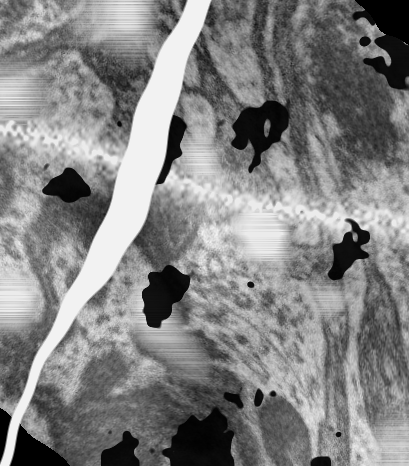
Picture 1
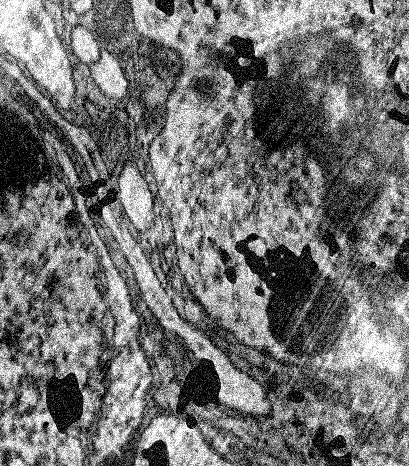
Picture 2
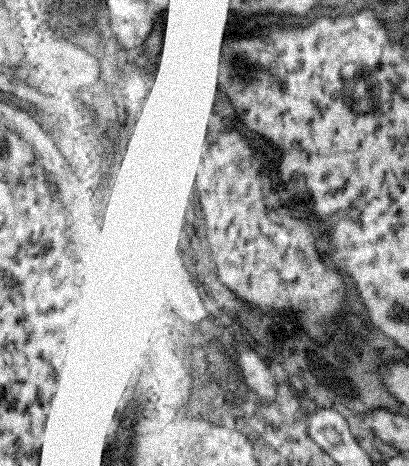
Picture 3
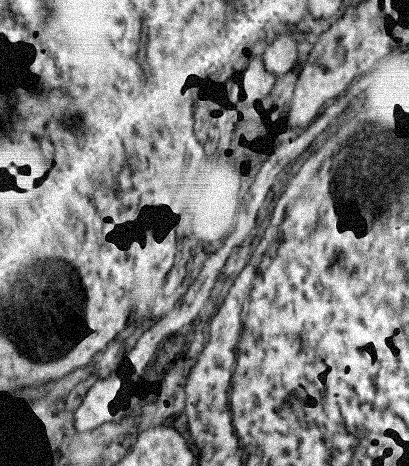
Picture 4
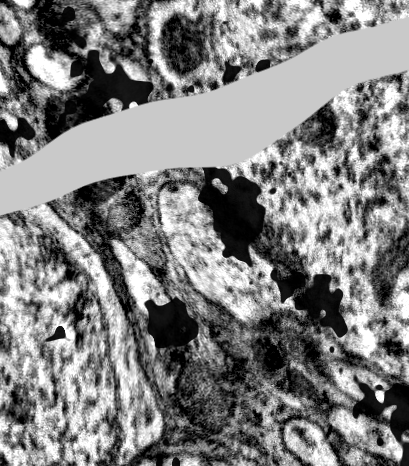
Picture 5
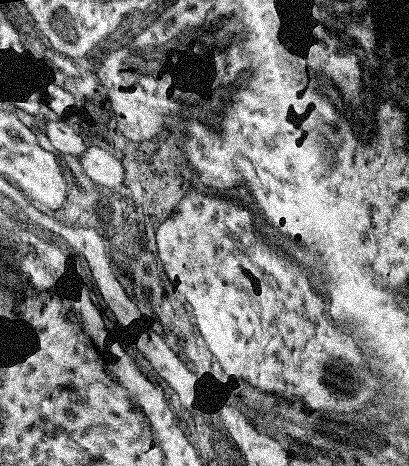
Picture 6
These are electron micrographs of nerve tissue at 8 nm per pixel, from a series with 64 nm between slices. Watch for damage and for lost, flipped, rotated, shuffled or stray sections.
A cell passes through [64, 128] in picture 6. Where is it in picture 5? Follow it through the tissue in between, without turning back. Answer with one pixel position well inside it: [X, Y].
[5, 25]

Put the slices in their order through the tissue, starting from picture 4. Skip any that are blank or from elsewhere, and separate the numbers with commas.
4, 2, 1, 6, 3, 5

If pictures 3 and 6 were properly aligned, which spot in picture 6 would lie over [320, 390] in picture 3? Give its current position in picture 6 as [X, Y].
[328, 440]

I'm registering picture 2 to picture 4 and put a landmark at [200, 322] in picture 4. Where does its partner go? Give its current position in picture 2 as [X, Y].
[151, 328]

